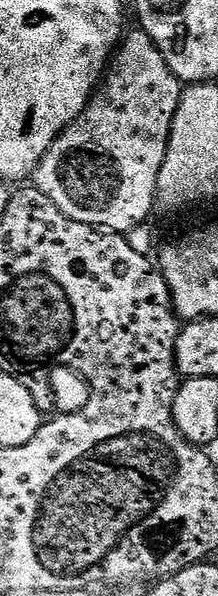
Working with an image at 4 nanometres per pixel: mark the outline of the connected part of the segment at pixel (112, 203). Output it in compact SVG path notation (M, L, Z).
M143 31L135 32L129 32L121 40L82 115L64 128L60 138L40 160L34 174L35 188L43 191L70 219L125 235L134 227L145 224L156 205L158 171L162 171L166 159L170 131L182 92L181 81L170 67L166 67L166 59L162 59L162 51L158 51L154 39Z

